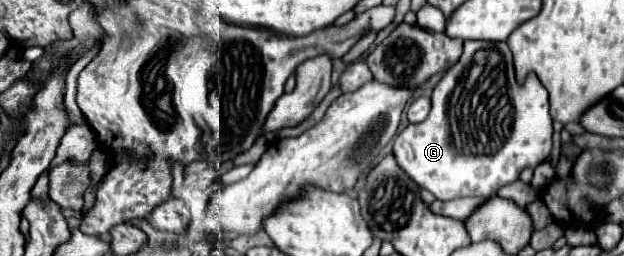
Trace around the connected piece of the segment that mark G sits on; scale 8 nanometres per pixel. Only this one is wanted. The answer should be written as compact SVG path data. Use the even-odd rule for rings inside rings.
M466 40L464 42L464 52L460 56L460 60L450 66L450 70L442 76L442 80L438 82L438 86L432 92L432 110L428 114L428 118L420 124L408 124L394 140L394 156L398 160L398 166L420 186L430 190L438 200L454 200L454 198L464 198L464 196L494 196L502 186L516 182L520 172L524 168L536 168L540 162L544 162L552 150L552 118L548 112L548 92L546 88L540 84L540 80L530 74L526 78L526 84L520 86L516 82L514 76L514 64L512 64L512 52L508 48L506 42L480 42L480 40Z

